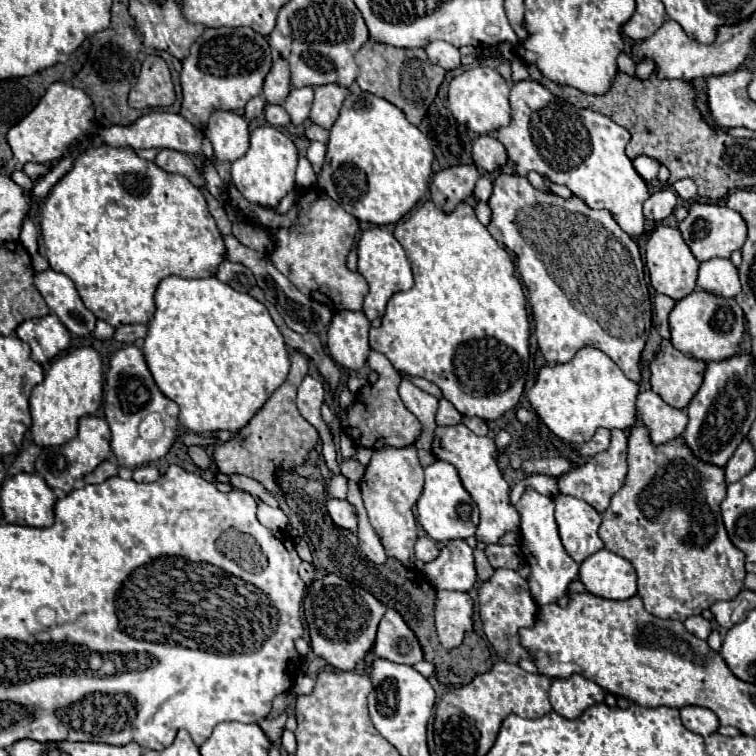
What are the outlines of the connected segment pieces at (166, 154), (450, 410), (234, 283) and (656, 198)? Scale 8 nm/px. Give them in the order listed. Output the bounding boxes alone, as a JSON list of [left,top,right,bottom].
[[155,150,203,186],[436,398,461,427],[215,260,255,292],[643,188,677,220]]

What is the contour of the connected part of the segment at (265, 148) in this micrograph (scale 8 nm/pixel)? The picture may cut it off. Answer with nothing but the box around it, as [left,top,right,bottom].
[231,124,297,208]

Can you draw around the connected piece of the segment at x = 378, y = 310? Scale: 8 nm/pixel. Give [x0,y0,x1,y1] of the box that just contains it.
[357,228,413,320]

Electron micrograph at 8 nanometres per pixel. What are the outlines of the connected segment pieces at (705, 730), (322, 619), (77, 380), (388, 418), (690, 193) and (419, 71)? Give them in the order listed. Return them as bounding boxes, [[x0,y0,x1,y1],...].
[[681,706,719,736],[303,574,387,670],[29,348,103,446],[341,350,421,450],[673,180,697,200],[355,40,445,124]]

